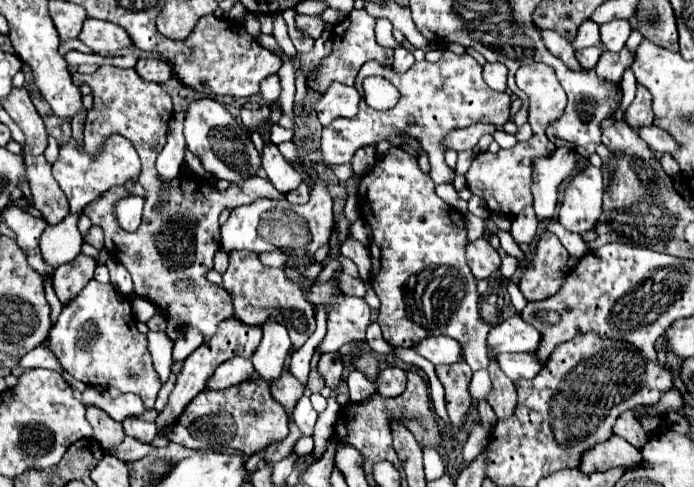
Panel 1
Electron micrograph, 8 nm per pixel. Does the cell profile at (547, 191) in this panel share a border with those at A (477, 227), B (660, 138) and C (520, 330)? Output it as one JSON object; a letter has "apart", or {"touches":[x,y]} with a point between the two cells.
{"A":"apart","B":"apart","C":"apart"}

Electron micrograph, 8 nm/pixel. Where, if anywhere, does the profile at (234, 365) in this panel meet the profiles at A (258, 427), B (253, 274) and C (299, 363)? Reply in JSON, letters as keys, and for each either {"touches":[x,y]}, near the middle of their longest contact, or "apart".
{"A":{"touches":[227,386]},"B":"apart","C":"apart"}

